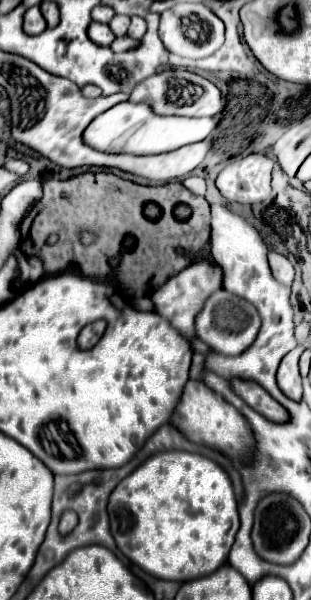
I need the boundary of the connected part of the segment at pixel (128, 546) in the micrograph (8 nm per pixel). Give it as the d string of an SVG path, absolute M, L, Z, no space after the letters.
M182 450L158 452L150 456L142 466L138 466L132 474L128 474L110 494L108 514L110 530L120 552L144 572L160 580L176 582L188 582L212 574L222 564L226 564L228 552L240 526L230 476L214 460Z

